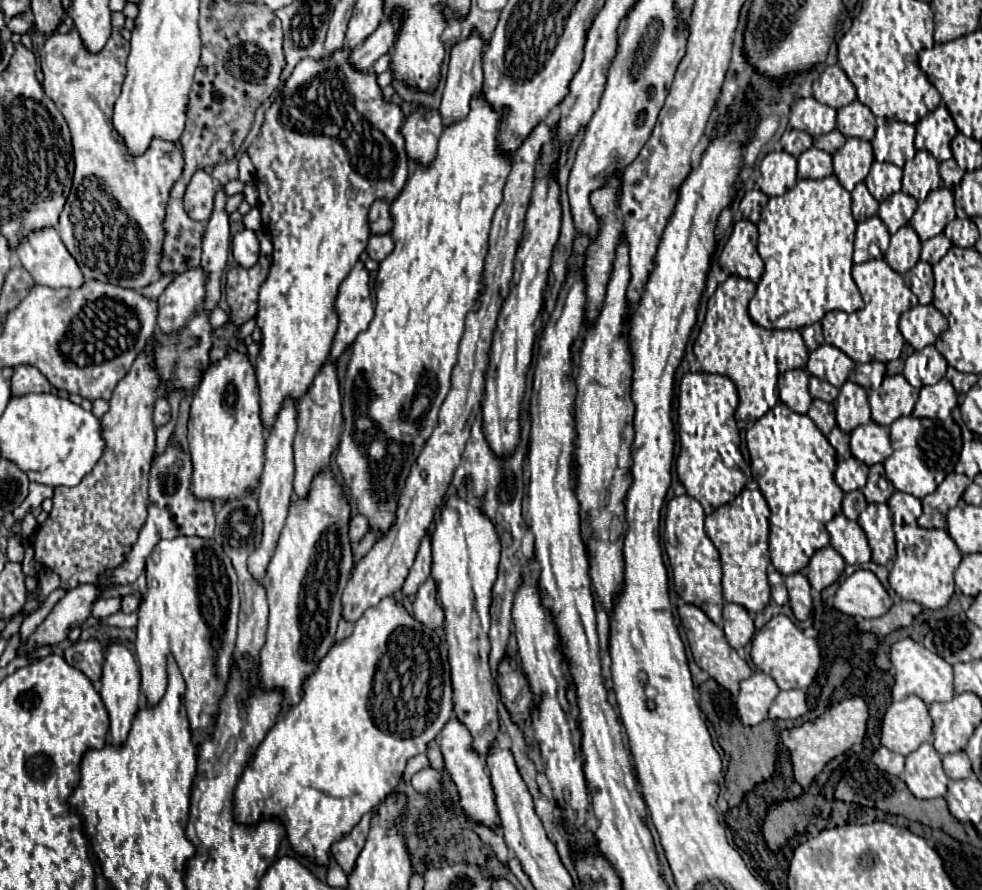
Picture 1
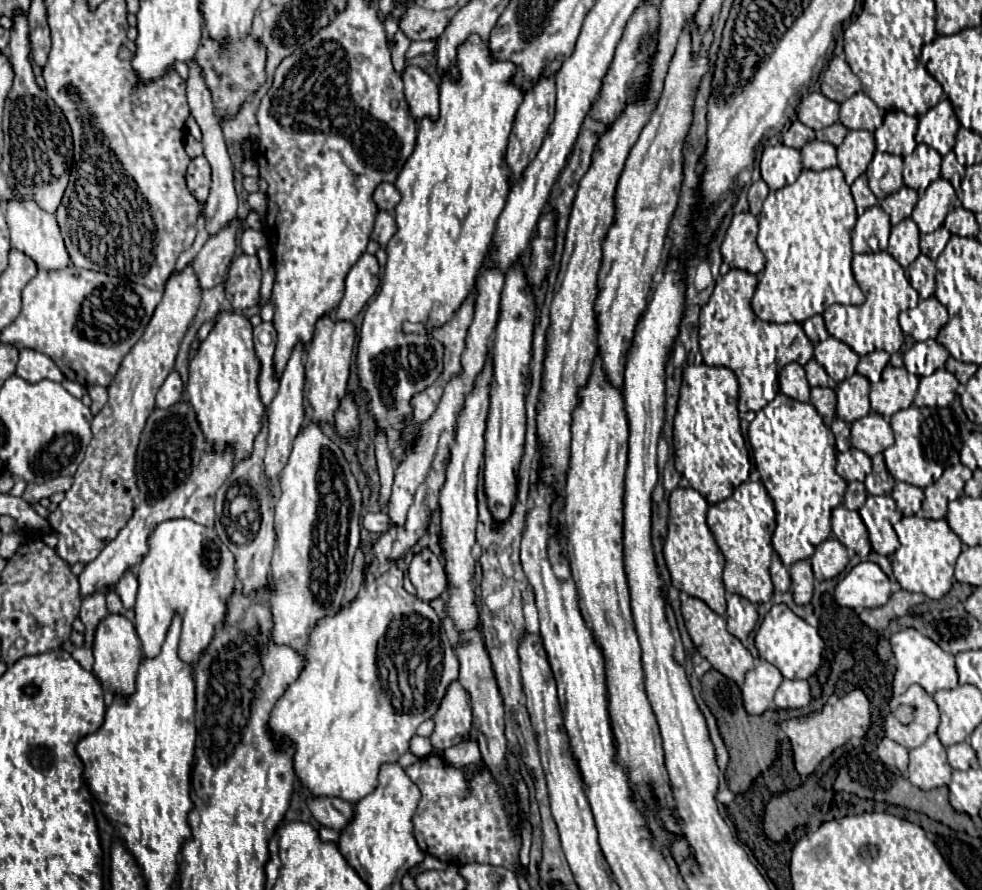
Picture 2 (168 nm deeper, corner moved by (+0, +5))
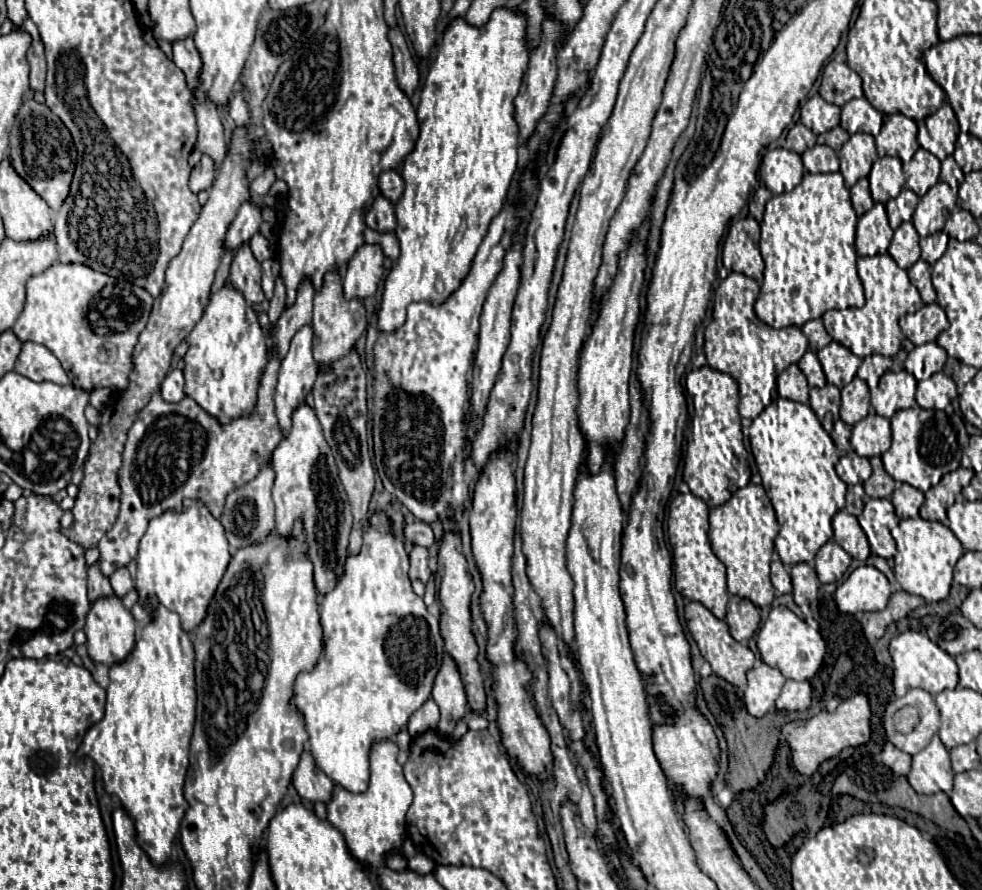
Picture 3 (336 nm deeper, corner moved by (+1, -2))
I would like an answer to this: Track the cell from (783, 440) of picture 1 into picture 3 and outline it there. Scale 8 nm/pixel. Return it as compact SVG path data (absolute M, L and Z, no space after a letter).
M775 399L769 407L763 409L763 413L753 419L751 423L751 453L755 457L759 475L763 479L763 487L773 503L773 509L777 513L777 521L781 523L779 535L775 539L775 549L781 557L781 561L791 567L795 563L811 563L815 553L821 545L825 545L833 537L831 519L837 511L845 507L845 491L847 485L837 477L835 473L835 461L839 461L835 443L819 423L813 409L805 403L797 403L791 399Z

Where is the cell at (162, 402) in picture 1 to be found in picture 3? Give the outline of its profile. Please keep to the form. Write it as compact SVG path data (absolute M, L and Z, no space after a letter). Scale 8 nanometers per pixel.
M171 369L167 373L167 377L163 379L163 383L161 383L161 395L163 395L163 399L169 401L169 403L181 401L185 397L183 385L185 385L183 371L181 369Z

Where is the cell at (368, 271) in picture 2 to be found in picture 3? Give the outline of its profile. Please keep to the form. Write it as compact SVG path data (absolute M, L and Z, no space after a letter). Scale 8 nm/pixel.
M363 243L351 261L347 263L347 271L343 277L343 289L345 297L357 297L365 299L377 291L377 285L383 277L383 251L379 245L369 245Z

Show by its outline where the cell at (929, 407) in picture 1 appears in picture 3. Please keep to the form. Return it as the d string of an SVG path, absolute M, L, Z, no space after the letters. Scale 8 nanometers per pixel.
M937 373L917 383L917 403L923 409L945 409L957 397L957 387L951 377Z

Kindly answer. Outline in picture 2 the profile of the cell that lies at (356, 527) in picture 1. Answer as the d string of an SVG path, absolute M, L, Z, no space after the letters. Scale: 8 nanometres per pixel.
M378 512L378 514L366 514L362 518L362 524L366 530L370 532L384 532L388 528L388 516L386 512Z

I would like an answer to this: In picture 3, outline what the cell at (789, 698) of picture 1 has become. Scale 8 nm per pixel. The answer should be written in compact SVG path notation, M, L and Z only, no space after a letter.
M787 681L777 699L777 709L805 711L809 705L811 705L811 683L809 681Z

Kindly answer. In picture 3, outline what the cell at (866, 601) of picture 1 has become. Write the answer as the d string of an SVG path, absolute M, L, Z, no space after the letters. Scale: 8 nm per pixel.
M857 567L835 591L835 602L841 613L857 611L881 611L891 597L891 585L887 577L871 567Z

